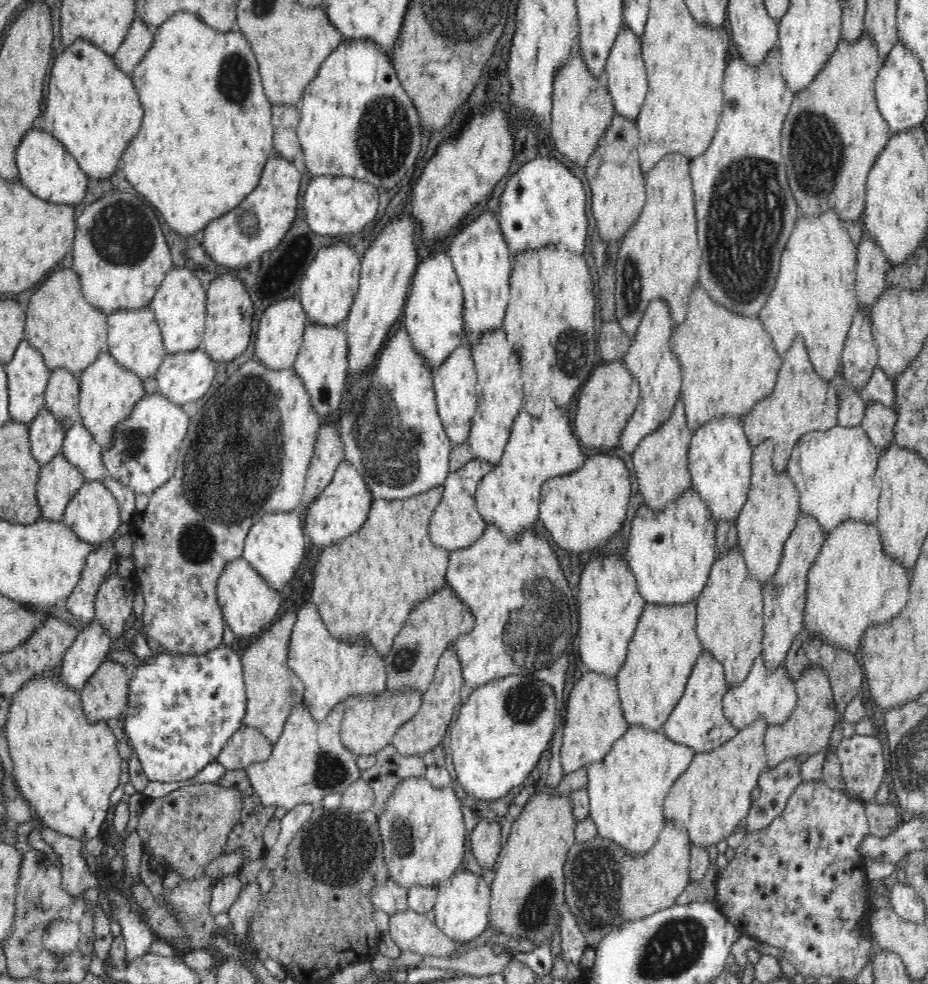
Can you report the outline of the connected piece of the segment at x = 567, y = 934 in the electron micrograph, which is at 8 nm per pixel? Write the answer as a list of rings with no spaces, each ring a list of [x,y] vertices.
[[[566,910],[562,914],[560,928],[562,936],[561,954],[564,959],[564,964],[574,964],[576,966],[580,962],[582,954],[588,948],[588,942],[582,935],[575,916],[571,911]]]

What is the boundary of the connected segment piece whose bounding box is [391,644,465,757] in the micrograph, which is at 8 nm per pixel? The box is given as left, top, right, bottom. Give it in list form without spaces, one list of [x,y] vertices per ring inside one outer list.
[[[454,644],[448,646],[441,654],[434,680],[428,686],[428,690],[421,696],[421,705],[408,722],[404,722],[396,734],[394,734],[391,744],[402,756],[420,756],[436,748],[441,742],[445,742],[449,730],[449,724],[454,719],[456,710],[460,706],[460,690],[464,684],[461,666],[458,655],[454,649]]]

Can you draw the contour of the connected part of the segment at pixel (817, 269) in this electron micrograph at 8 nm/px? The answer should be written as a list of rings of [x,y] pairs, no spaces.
[[[833,210],[816,216],[799,214],[780,258],[774,294],[760,310],[759,318],[770,335],[776,353],[784,356],[796,337],[802,337],[810,363],[826,383],[832,382],[841,366],[843,344],[850,331],[857,300],[855,291],[857,249],[846,223]]]

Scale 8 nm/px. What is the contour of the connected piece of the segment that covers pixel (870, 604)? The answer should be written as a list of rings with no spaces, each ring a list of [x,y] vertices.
[[[844,520],[825,535],[807,575],[803,626],[820,640],[856,654],[870,626],[892,620],[909,600],[910,574],[882,548],[875,524]]]

